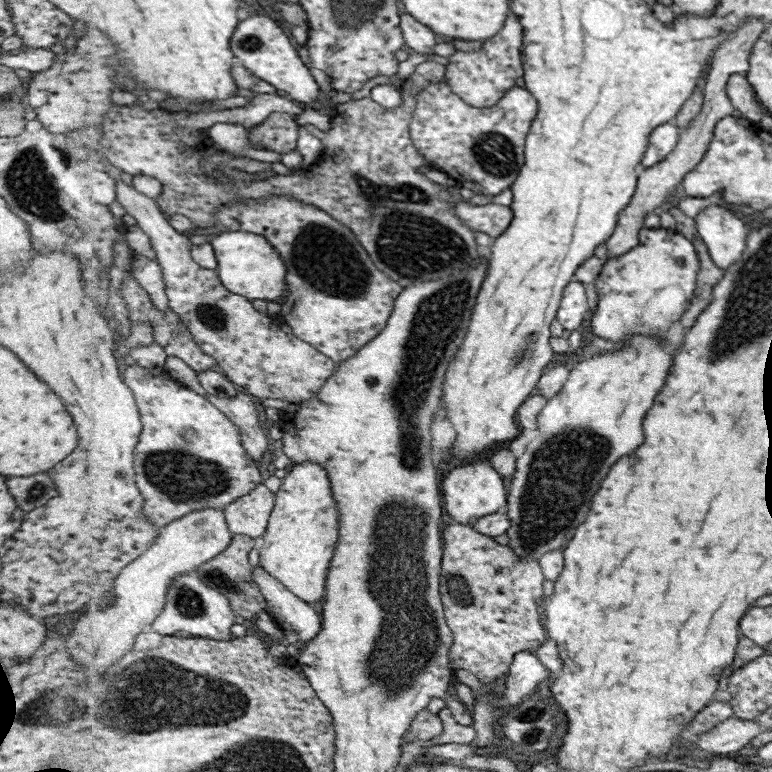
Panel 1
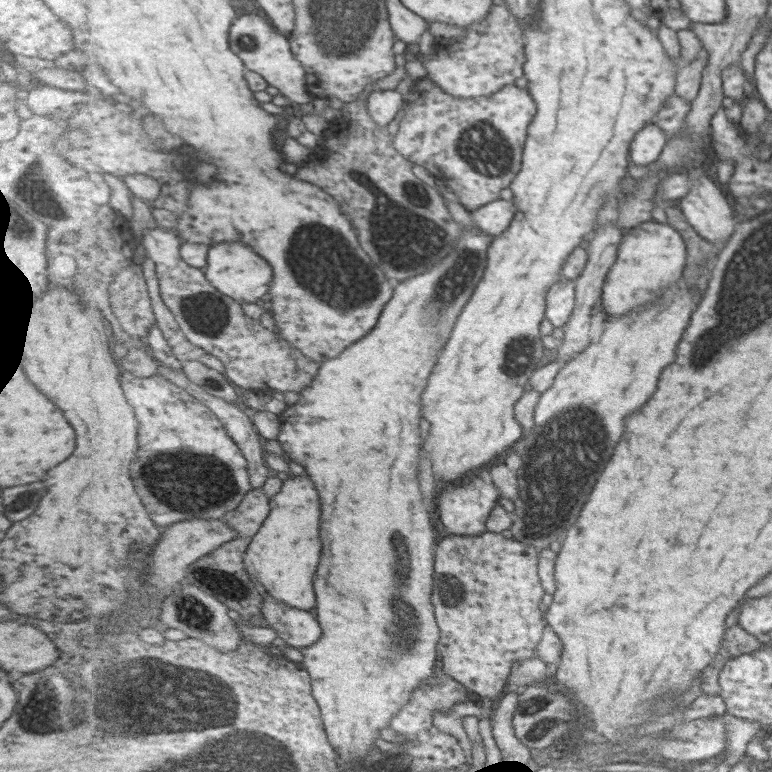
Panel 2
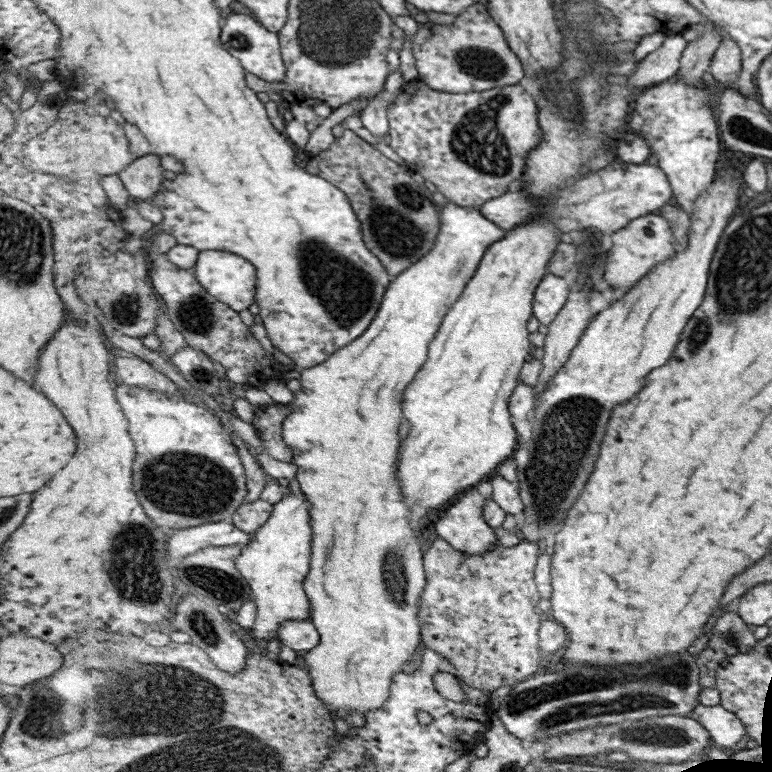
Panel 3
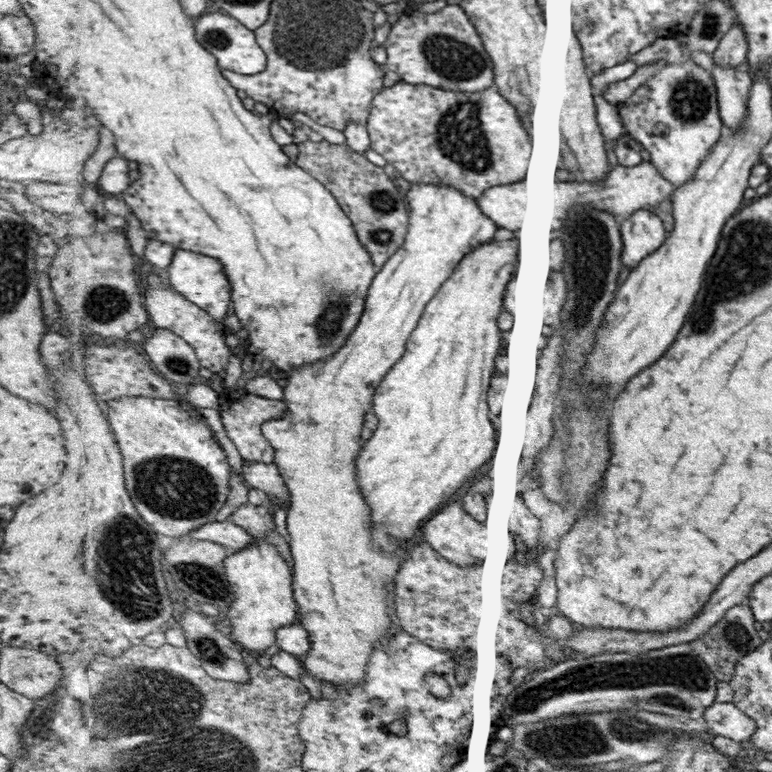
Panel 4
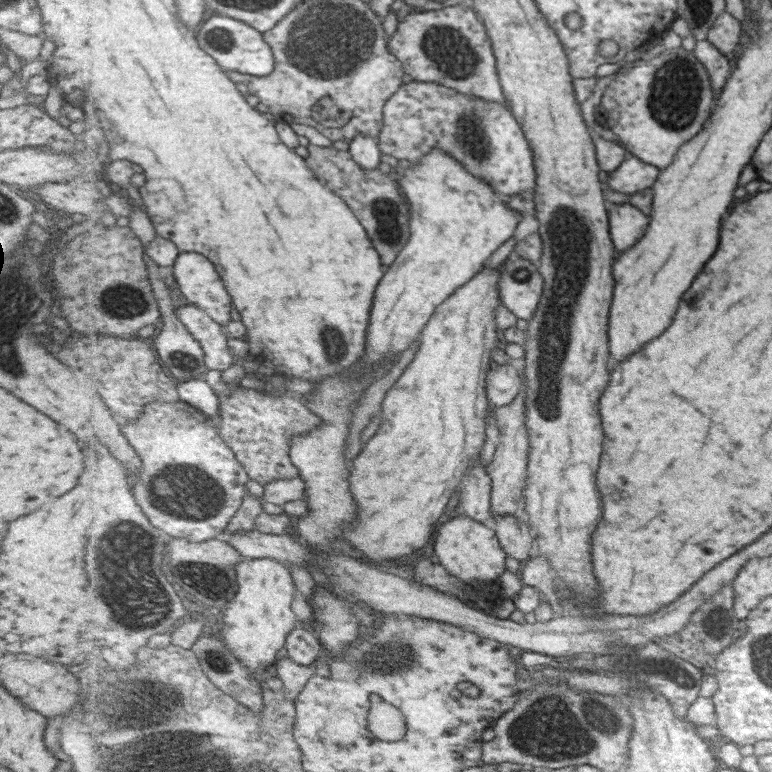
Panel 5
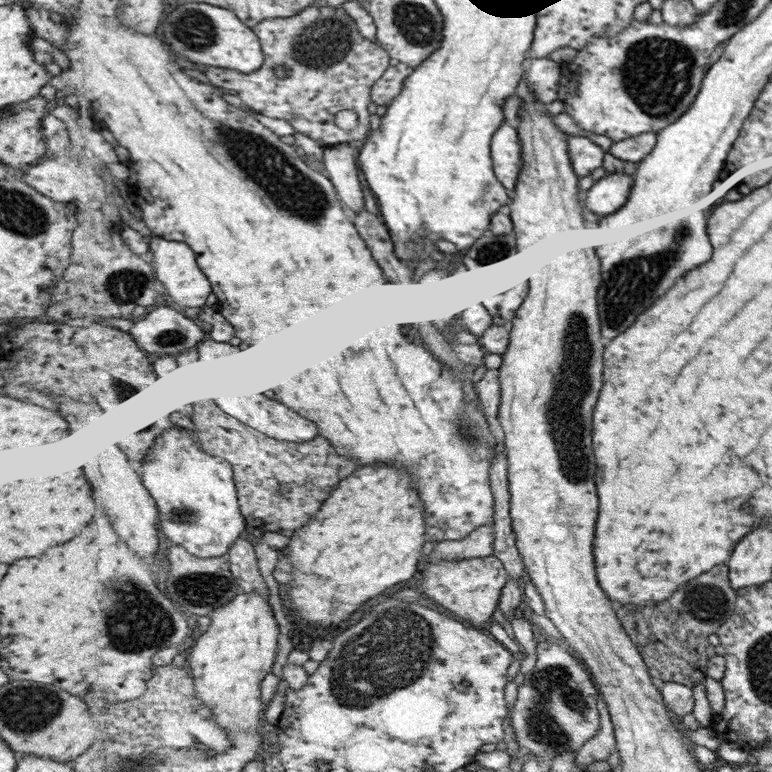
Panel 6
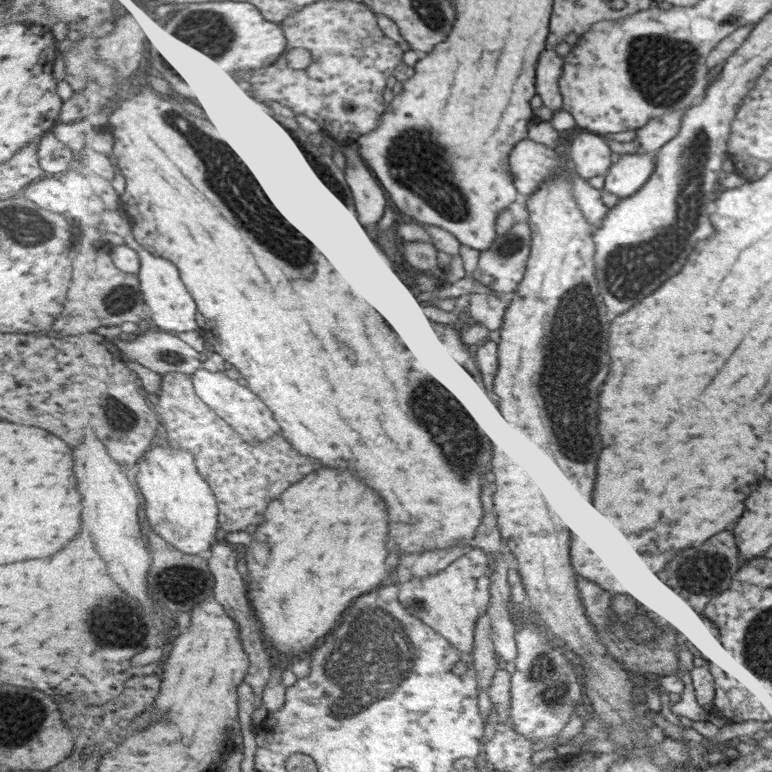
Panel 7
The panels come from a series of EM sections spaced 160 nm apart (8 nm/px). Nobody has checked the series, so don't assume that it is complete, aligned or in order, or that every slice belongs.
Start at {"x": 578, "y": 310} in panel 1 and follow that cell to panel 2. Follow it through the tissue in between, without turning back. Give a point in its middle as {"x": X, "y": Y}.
{"x": 561, "y": 300}

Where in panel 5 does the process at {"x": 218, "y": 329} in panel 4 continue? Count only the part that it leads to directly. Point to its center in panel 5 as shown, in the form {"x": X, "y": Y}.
{"x": 219, "y": 356}

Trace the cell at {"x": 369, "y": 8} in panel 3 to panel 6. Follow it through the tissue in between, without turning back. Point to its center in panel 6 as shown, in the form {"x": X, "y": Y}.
{"x": 331, "y": 69}

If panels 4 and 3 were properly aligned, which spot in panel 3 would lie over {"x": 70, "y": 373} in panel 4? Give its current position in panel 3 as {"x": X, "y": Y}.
{"x": 84, "y": 374}

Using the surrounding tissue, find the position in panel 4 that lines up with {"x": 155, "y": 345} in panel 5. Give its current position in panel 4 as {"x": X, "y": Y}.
{"x": 140, "y": 344}

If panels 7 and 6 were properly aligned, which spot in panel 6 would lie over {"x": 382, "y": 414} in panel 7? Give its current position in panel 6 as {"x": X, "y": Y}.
{"x": 402, "y": 426}

